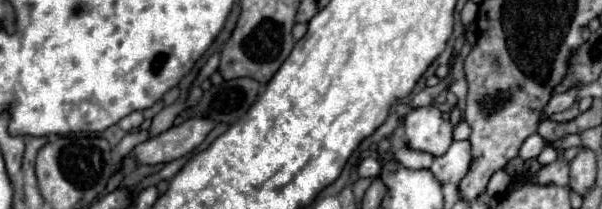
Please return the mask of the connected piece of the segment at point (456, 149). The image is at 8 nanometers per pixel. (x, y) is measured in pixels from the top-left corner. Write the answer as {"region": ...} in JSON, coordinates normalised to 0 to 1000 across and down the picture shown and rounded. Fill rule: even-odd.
{"region":[[[779,670],[752,679],[736,746],[723,756],[723,775],[716,794],[716,823],[723,833],[723,852],[733,880],[739,880],[739,871],[762,880],[766,852],[776,833],[779,775],[782,775],[782,689],[779,689]]]}

